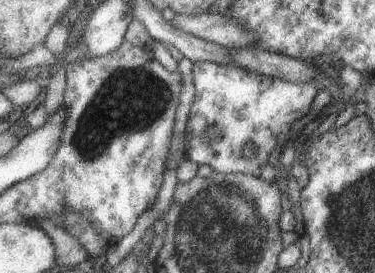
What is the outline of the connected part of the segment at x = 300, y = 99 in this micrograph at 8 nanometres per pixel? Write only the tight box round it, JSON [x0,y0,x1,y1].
[187,61,324,176]

